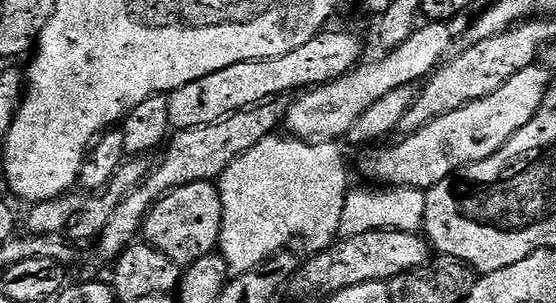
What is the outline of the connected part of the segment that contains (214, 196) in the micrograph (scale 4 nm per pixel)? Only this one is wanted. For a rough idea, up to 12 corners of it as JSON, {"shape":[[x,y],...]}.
{"shape":[[215,182],[174,189],[148,210],[143,238],[187,265],[217,250]]}

